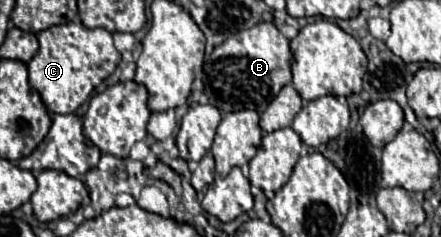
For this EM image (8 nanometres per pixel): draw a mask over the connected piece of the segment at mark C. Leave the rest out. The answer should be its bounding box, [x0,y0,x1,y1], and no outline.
[28,22,120,114]

